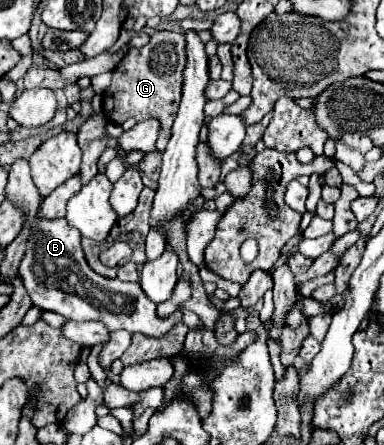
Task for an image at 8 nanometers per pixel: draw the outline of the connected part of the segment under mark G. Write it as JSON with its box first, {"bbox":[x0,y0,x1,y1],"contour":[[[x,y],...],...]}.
{"bbox":[102,31,186,153],"contour":[[[156,31],[150,43],[140,49],[130,49],[118,67],[112,71],[112,83],[102,95],[102,111],[112,123],[124,123],[134,117],[138,123],[146,119],[160,121],[155,151],[163,153],[170,139],[170,129],[174,115],[178,111],[178,101],[182,97],[182,71],[186,67],[186,39],[184,33],[176,31]]]}

